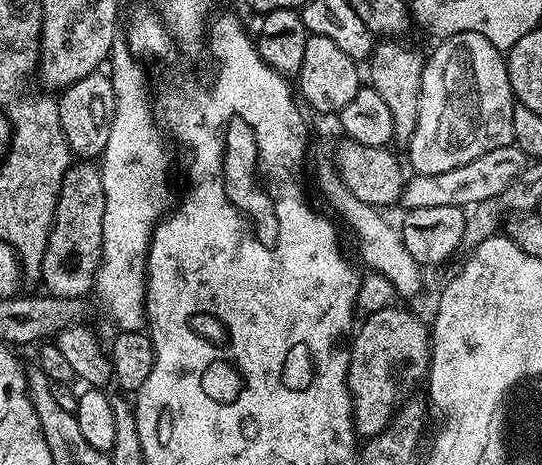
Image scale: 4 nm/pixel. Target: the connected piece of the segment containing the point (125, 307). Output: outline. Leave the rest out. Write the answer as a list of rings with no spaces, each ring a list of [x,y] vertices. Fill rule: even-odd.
[[[119,62],[115,66],[115,74],[110,75],[110,80],[115,93],[115,115],[109,140],[105,143],[98,163],[101,184],[105,187],[105,216],[101,220],[101,256],[95,273],[93,294],[94,297],[99,297],[99,302],[103,305],[104,312],[111,317],[116,331],[143,330],[148,325],[147,249],[155,225],[172,209],[176,201],[174,192],[167,190],[167,169],[171,166],[171,158],[163,147],[164,135],[153,113],[152,95],[147,95],[147,78],[143,75],[142,68],[135,62]]]

